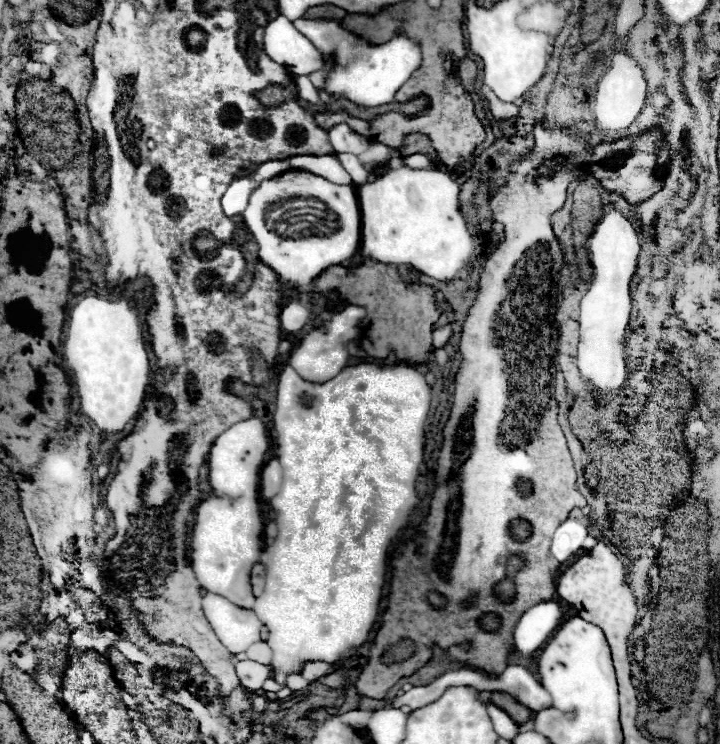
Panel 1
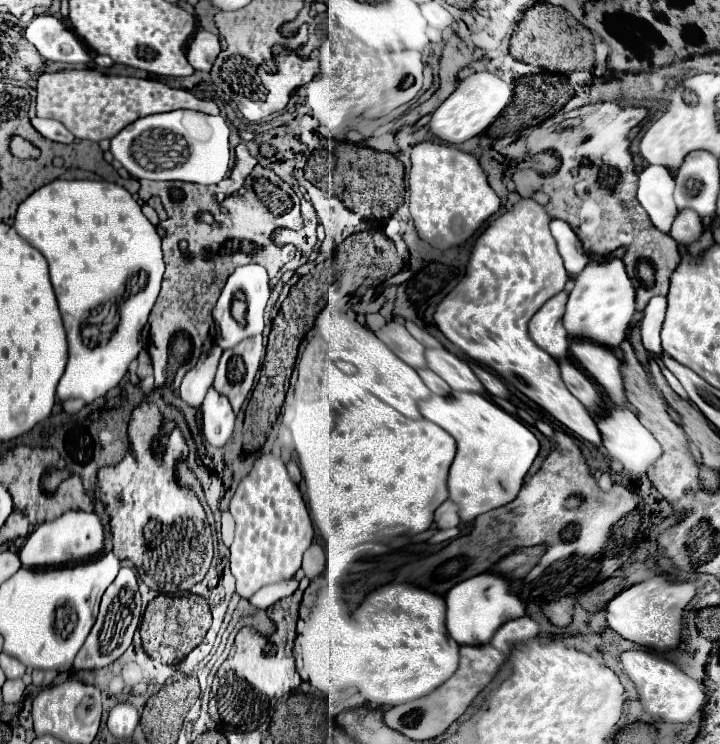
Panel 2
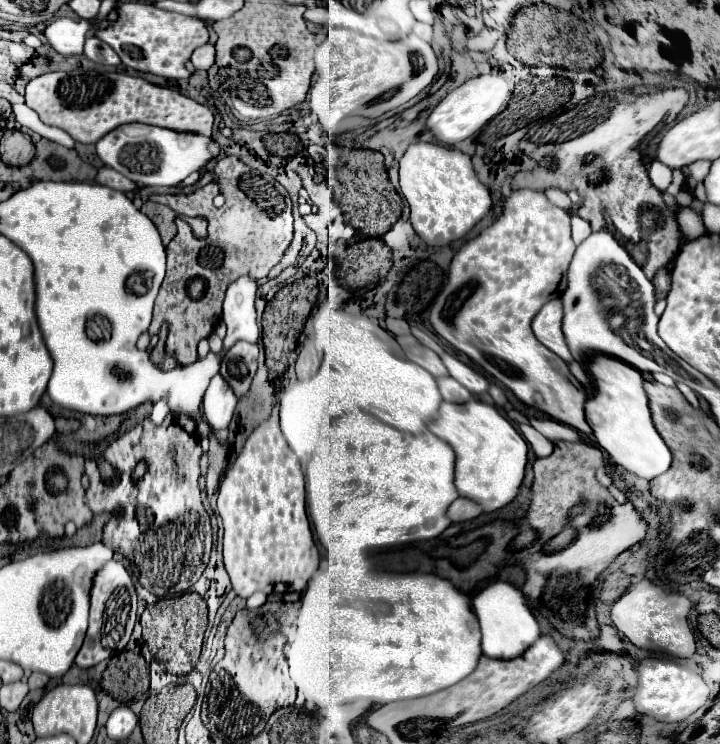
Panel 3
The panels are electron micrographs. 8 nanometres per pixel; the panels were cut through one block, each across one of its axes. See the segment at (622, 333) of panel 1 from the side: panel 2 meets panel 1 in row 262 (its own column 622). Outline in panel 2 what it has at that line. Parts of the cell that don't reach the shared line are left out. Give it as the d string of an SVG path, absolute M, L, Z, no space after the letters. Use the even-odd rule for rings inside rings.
M654 576L632 588L622 590L606 606L608 626L622 638L646 646L654 652L668 652L678 648L682 636L682 612L696 594L692 582L670 582L664 576Z

